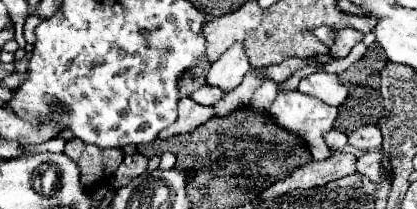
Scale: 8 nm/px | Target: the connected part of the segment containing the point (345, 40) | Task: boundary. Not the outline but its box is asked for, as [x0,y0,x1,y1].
[313,26,363,58]

